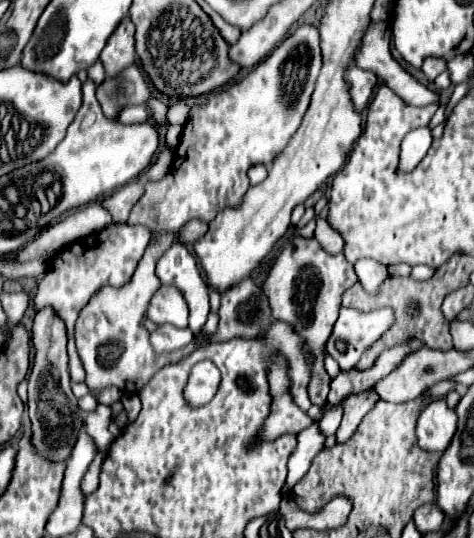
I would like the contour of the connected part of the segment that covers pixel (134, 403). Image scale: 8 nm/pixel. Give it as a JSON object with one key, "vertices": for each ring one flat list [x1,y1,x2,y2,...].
{"vertices":[[124,395,124,397,122,397,122,405,126,407,128,415,128,423,126,423,126,427,132,423,132,421,138,417,138,413,140,413,140,397,138,397,138,395]]}

